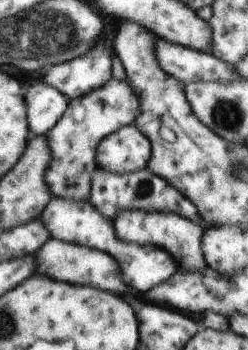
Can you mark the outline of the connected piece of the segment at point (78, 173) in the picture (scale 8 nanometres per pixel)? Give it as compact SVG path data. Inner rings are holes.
M114 78L104 83L104 87L93 89L92 93L68 102L64 115L45 135L52 159L50 167L46 169L44 181L53 198L89 200L92 173L97 168L96 147L107 135L118 131L121 127L134 124L138 107L140 97L136 95L136 91L126 83L126 80L118 81Z

